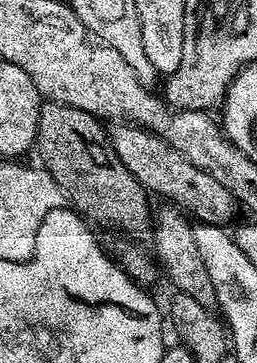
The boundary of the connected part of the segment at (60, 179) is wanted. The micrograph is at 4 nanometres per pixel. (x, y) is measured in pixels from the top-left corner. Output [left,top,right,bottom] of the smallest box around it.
[35,101,150,234]

